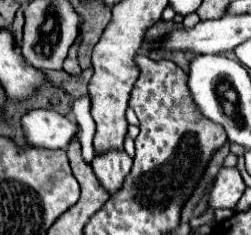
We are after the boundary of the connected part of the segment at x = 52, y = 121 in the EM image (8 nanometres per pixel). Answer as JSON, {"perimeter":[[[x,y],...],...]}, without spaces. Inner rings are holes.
{"perimeter":[[[34,109],[22,117],[22,131],[32,147],[66,149],[68,141],[78,133],[78,123],[52,109]]]}

